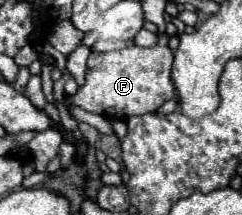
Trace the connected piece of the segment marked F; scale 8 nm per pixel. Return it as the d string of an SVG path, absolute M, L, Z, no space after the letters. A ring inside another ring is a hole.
M169 22L167 34L159 36L159 44L153 48L129 46L123 50L89 56L85 86L81 86L75 96L67 96L65 100L113 120L127 120L131 116L157 112L167 100L176 95L175 86L171 82L173 60L171 50L167 48L167 40L175 32L177 32L175 24Z

